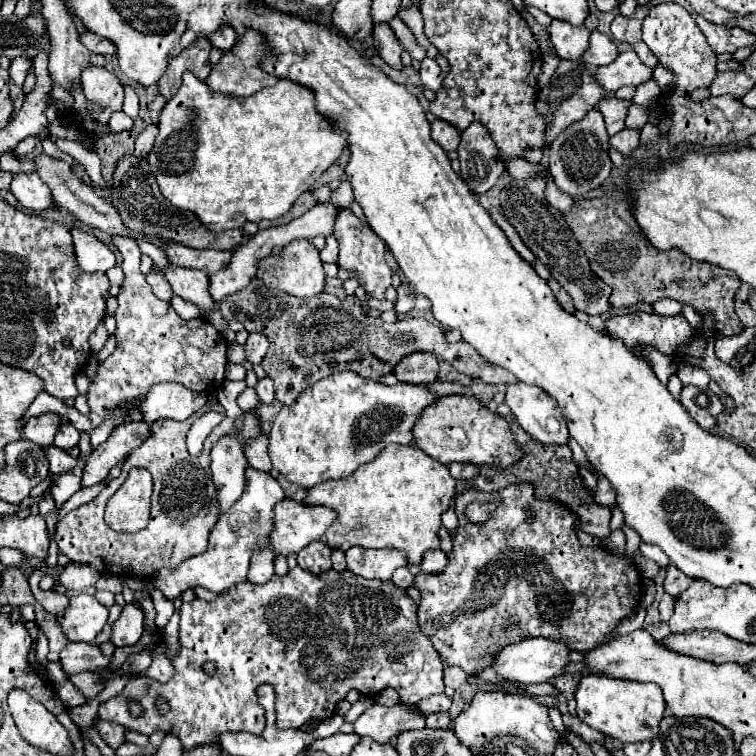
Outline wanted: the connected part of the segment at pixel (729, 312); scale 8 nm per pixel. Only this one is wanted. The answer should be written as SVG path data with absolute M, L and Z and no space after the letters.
M576 198L574 206L564 212L576 242L584 248L592 272L602 278L610 288L610 304L628 308L638 302L654 304L660 298L672 298L680 304L692 306L700 316L710 314L714 328L722 336L736 336L744 332L744 324L736 316L734 298L740 288L740 278L730 270L696 262L680 250L662 252L648 244L640 226L632 218L626 200L616 198Z

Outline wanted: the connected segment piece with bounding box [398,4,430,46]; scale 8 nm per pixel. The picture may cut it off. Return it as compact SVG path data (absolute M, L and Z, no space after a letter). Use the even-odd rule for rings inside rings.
M410 4L408 8L400 10L398 16L400 16L400 20L412 30L412 34L414 34L416 40L418 40L418 44L422 44L422 46L430 46L430 42L424 38L424 32L422 32L424 22L422 22L422 16L420 16L420 8L418 8L418 4Z

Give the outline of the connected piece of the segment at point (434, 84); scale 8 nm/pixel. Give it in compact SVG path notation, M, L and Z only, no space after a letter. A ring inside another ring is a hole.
M424 58L422 60L422 66L420 66L420 80L426 88L430 90L438 90L442 86L442 80L444 80L444 72L440 70L438 62L434 58Z

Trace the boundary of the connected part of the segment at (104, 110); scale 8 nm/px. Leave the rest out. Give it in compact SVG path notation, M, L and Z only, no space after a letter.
M88 66L80 78L82 90L86 94L86 108L94 122L106 126L108 118L122 110L124 88L114 72L106 68Z

